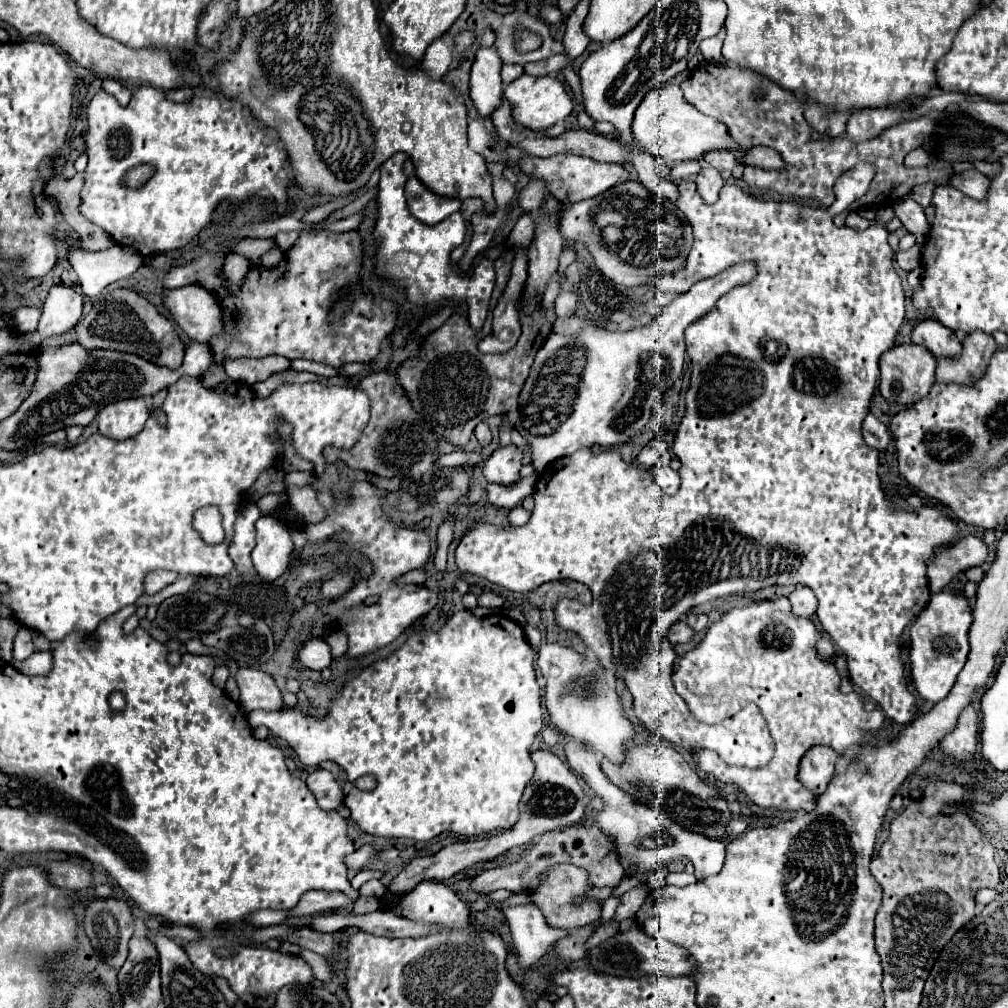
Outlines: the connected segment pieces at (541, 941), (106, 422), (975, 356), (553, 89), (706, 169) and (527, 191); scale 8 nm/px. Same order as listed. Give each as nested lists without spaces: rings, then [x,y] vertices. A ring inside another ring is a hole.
[[[533,904],[505,908],[503,914],[511,928],[513,942],[519,954],[519,966],[523,972],[527,972],[535,962],[539,962],[549,946],[569,934],[559,928],[547,926],[541,910]]]
[[[143,398],[119,400],[113,404],[107,404],[97,414],[99,432],[113,440],[133,438],[145,426],[147,418],[149,418],[149,410]]]
[[[981,330],[971,332],[967,338],[961,340],[963,342],[963,350],[959,356],[955,358],[939,358],[937,360],[937,382],[975,382],[981,378],[981,374],[985,372],[989,358],[993,356],[993,352],[997,350],[997,344],[993,340],[991,334],[983,334]]]
[[[523,74],[523,76],[519,76],[517,80],[513,80],[511,84],[505,86],[503,96],[511,104],[515,122],[519,122],[519,124],[523,124],[523,126],[527,126],[531,130],[539,130],[539,132],[543,132],[549,126],[565,120],[571,114],[571,110],[573,110],[573,102],[571,102],[569,90],[565,88],[563,82],[559,82],[553,76],[539,76],[537,78],[537,76]]]
[[[703,166],[701,172],[697,174],[695,182],[697,182],[697,192],[701,194],[701,198],[707,204],[713,204],[719,198],[719,190],[725,184],[719,170],[715,170],[713,166]]]
[[[531,180],[521,192],[519,192],[519,206],[525,212],[537,212],[545,202],[545,182],[543,180]]]

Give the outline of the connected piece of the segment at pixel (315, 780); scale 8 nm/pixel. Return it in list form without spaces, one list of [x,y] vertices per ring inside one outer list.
[[[315,770],[307,776],[307,786],[315,794],[317,804],[323,810],[335,810],[343,804],[343,792],[341,786],[335,782],[333,774],[329,770]]]

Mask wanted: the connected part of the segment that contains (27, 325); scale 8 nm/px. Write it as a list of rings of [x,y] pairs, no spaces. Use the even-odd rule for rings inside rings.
[[[25,306],[15,312],[15,328],[19,332],[33,332],[37,330],[41,310],[37,306]]]

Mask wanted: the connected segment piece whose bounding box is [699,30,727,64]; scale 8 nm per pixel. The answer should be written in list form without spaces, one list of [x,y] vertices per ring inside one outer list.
[[[721,30],[717,36],[713,38],[707,38],[701,42],[701,52],[703,52],[703,58],[711,64],[727,64],[727,60],[723,58],[721,54],[721,46],[723,46],[723,38],[725,38],[725,32]]]

